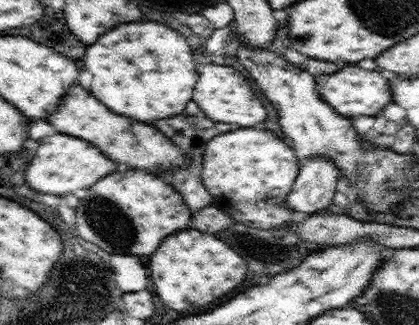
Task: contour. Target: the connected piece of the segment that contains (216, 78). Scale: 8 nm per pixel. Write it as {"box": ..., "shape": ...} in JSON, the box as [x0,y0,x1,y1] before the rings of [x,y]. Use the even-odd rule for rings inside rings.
{"box":[192,63,266,126],"shape":[[[205,63],[197,65],[197,70],[198,84],[194,88],[194,98],[192,100],[202,110],[206,110],[204,114],[210,120],[238,124],[238,126],[256,126],[256,124],[264,122],[264,118],[266,118],[264,104],[262,104],[260,98],[250,89],[246,78],[237,69],[227,64]]]}

